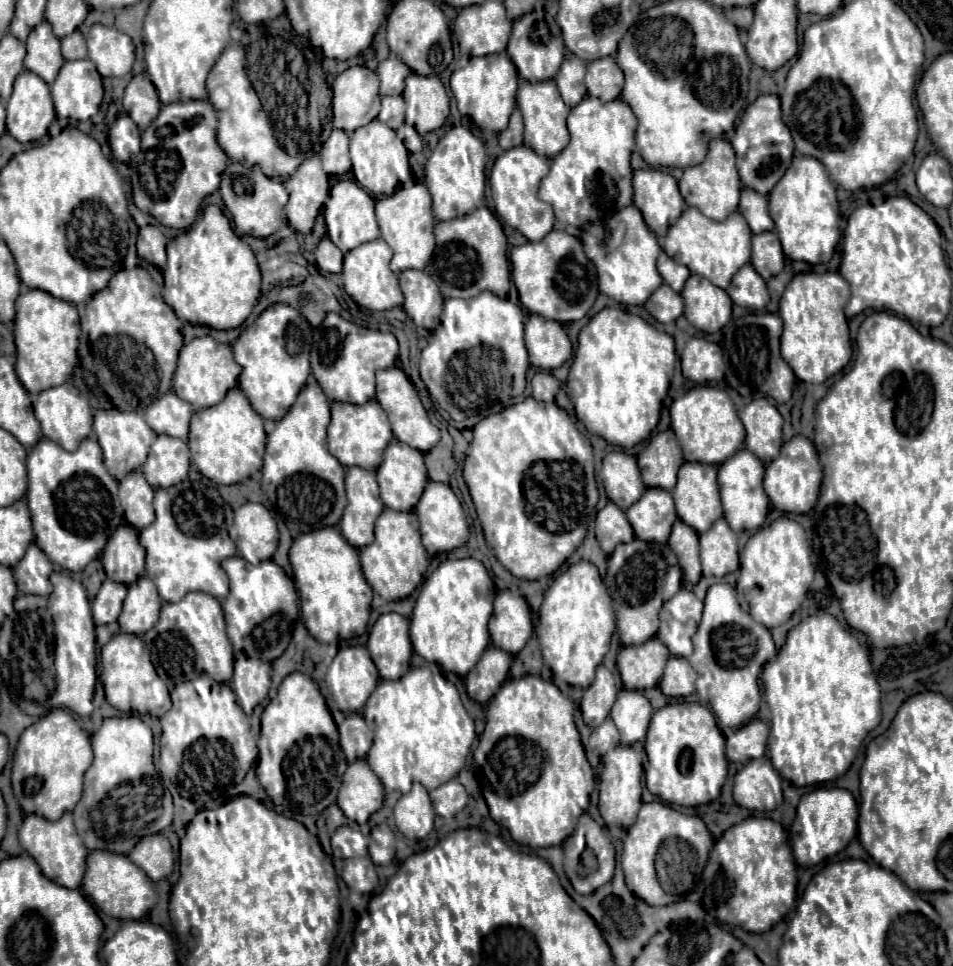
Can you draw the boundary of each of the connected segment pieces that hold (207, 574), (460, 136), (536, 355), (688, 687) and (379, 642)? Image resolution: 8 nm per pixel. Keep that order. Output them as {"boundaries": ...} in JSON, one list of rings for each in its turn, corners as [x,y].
{"boundaries":[[[[181,482],[177,486],[155,490],[153,508],[157,514],[157,520],[149,524],[145,530],[139,532],[139,542],[147,552],[147,578],[157,586],[159,596],[167,602],[179,602],[187,592],[199,590],[205,594],[211,594],[215,598],[223,598],[229,594],[229,578],[225,570],[221,568],[221,562],[235,554],[235,544],[229,538],[229,526],[231,526],[231,510],[225,504],[225,500],[219,496],[219,492],[213,486],[205,486],[203,482]]],[[[462,126],[451,127],[439,140],[425,164],[425,184],[433,196],[433,214],[437,220],[453,220],[483,206],[485,196],[485,146]]],[[[529,316],[525,324],[525,346],[531,364],[543,370],[555,370],[569,360],[573,348],[559,322]]],[[[671,656],[665,666],[665,674],[659,682],[659,688],[665,696],[687,698],[695,690],[695,680],[697,680],[697,672],[687,662],[687,658],[673,658]]],[[[387,612],[377,618],[369,630],[367,650],[383,680],[399,680],[411,662],[411,642],[409,642],[409,618]]]]}

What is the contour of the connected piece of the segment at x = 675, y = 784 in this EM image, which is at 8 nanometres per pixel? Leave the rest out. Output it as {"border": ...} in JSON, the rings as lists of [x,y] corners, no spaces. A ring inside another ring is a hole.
{"border":[[[697,702],[667,704],[651,718],[645,738],[649,768],[645,772],[647,790],[661,796],[667,804],[701,806],[713,802],[721,794],[727,778],[725,738],[713,718],[713,712]]]}

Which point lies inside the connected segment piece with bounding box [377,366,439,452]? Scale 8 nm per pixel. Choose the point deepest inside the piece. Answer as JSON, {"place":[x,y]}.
{"place":[411,425]}

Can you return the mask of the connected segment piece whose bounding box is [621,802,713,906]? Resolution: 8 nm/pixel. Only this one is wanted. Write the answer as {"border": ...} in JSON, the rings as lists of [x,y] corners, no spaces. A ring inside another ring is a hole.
{"border":[[[651,802],[651,804],[643,804],[638,813],[637,822],[629,828],[627,838],[623,842],[623,856],[621,856],[621,866],[623,866],[623,874],[625,874],[625,884],[627,888],[639,896],[641,900],[645,900],[649,906],[665,906],[665,904],[673,904],[679,900],[679,896],[673,894],[665,894],[663,888],[657,882],[655,876],[655,854],[659,844],[665,838],[677,836],[677,838],[685,838],[691,846],[695,846],[697,850],[697,858],[707,858],[711,848],[713,848],[713,836],[709,834],[705,822],[699,816],[687,816],[681,814],[661,802]]]}

